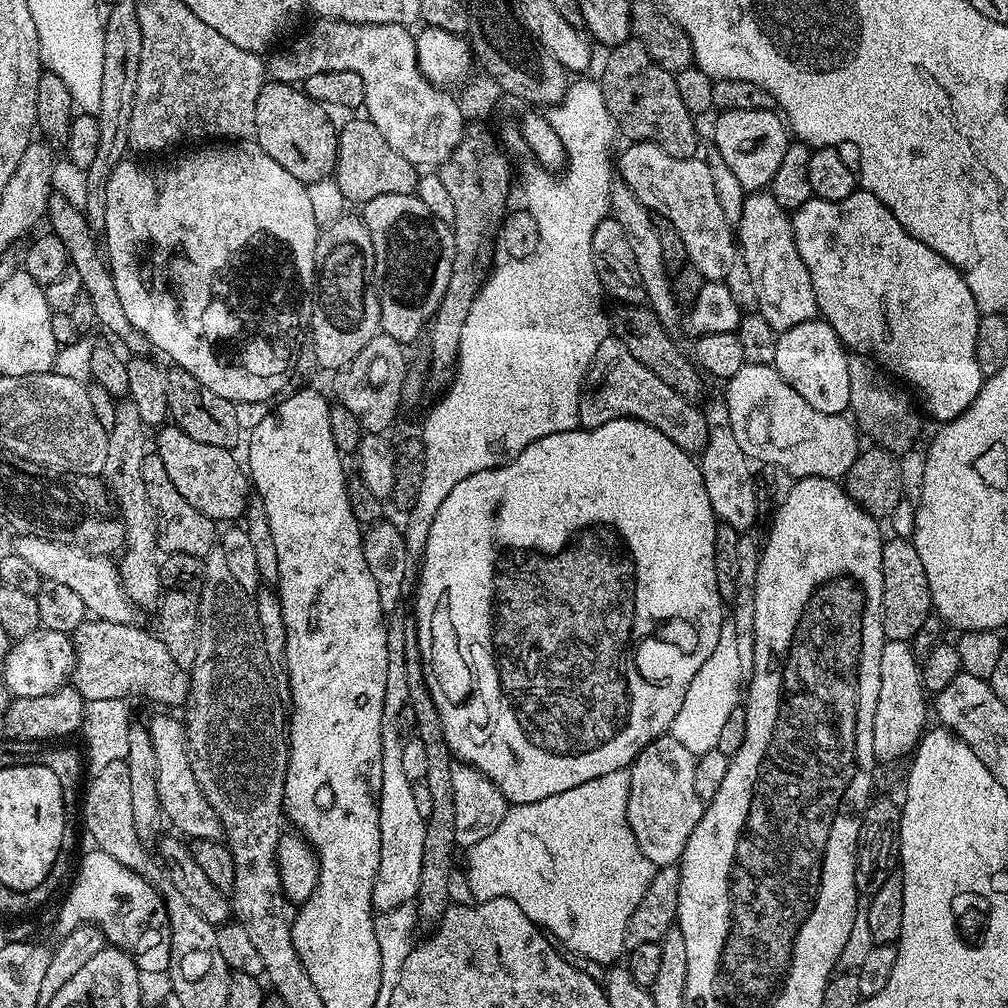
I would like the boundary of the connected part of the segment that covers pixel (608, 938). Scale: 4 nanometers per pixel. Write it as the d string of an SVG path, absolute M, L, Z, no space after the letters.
M614 770L614 774L590 778L590 782L574 786L574 790L562 790L562 794L542 798L542 802L511 805L498 827L486 834L482 842L467 849L471 899L479 902L510 898L530 922L543 928L569 953L577 952L603 966L615 965L619 961L616 959L620 955L621 959L626 952L624 943L630 914L638 910L638 902L642 902L642 894L646 894L654 871L650 858L642 854L628 825L631 798L631 775L625 770Z

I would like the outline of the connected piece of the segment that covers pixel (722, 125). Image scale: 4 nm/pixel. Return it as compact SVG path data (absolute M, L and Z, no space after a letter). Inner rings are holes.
M766 110L721 111L717 116L720 117L712 128L715 151L719 152L726 166L730 166L734 178L742 182L745 190L767 189L790 143L790 132L785 121L775 111Z

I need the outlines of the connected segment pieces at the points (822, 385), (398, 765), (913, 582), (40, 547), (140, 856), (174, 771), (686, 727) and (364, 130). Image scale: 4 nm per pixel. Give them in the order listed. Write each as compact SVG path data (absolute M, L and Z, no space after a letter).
M817 318L798 322L798 326L790 326L790 330L777 335L772 367L791 388L806 398L806 402L810 402L810 406L814 406L814 410L839 416L850 408L849 355L849 349L828 321Z
M405 609L390 613L388 625L388 661L386 662L386 695L382 697L382 790L378 806L380 823L380 857L378 874L372 891L372 907L377 913L389 912L403 904L412 904L422 878L422 842L426 817L418 814L414 802L414 781L406 778L402 767L405 737L401 735L398 714L408 704L410 686L406 686L406 626Z
M885 539L882 550L882 614L885 637L889 640L912 642L933 612L930 582L922 567L922 558L918 558L918 550L911 539Z
M20 534L15 538L17 540L14 551L22 558L26 558L26 562L30 562L34 570L38 570L41 578L62 582L65 586L70 586L70 590L75 590L95 619L109 620L119 624L135 625L137 623L138 609L136 605L129 602L128 595L124 593L124 587L120 584L117 565L109 557L95 556L78 546L59 544L37 536Z
M123 759L111 760L95 769L92 781L87 781L82 792L82 804L84 800L84 828L92 835L92 840L97 849L110 854L122 866L130 871L143 876L145 880L159 881L162 872L156 869L156 864L148 860L148 852L145 841L134 834L134 809L130 806L130 774L127 763Z
M156 716L146 724L152 745L154 746L154 762L158 762L158 774L156 785L158 786L158 798L160 808L163 810L169 825L177 828L177 833L185 832L192 840L220 840L220 819L206 802L198 782L194 782L194 770L190 770L190 758L188 757L188 738L184 734L183 723L172 716Z
M726 622L718 634L718 643L714 645L714 650L710 653L710 658L694 674L694 682L683 689L682 710L674 714L674 722L670 729L670 734L686 750L690 750L697 758L715 749L718 737L722 731L722 725L726 718L730 718L730 710L734 710L742 700L742 681L746 673L742 670L742 661L738 659L738 638L736 637L734 626Z
M367 118L348 120L338 132L338 154L334 179L338 190L342 190L345 201L352 200L357 206L369 204L374 198L382 198L382 194L413 195L416 184L421 178L417 165L412 164L386 138L382 138L378 126Z

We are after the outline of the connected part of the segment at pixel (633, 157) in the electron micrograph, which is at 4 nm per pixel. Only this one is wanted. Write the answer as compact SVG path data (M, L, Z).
M645 140L627 146L629 148L621 154L620 160L618 156L619 179L634 190L638 202L649 212L657 217L665 216L676 227L689 262L704 275L705 281L727 281L732 267L738 264L738 240L733 225L726 214L722 214L722 206L718 206L718 194L714 194L707 159L674 158Z

